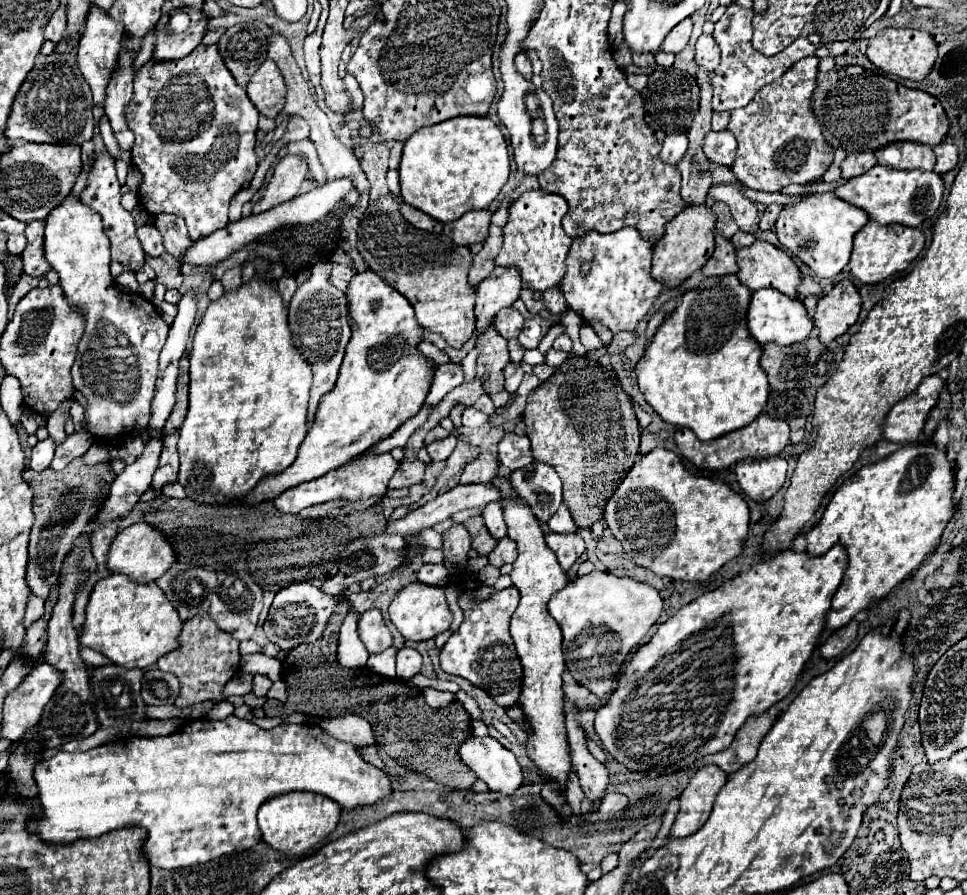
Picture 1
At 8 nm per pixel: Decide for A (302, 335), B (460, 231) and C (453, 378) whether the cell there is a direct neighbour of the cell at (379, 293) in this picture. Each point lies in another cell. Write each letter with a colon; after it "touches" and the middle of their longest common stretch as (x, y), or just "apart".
A: touches (342, 358)
B: apart
C: touches (429, 385)

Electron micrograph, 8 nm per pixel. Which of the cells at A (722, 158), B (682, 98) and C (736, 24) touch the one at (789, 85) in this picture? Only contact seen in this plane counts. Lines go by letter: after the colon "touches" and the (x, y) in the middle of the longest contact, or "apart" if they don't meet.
A: touches (737, 145)
B: apart
C: touches (772, 80)

